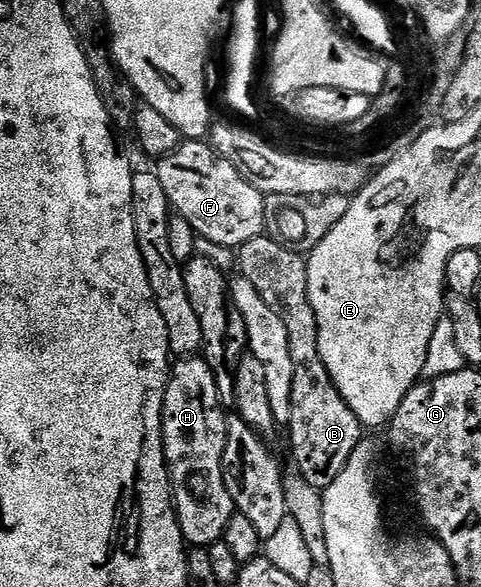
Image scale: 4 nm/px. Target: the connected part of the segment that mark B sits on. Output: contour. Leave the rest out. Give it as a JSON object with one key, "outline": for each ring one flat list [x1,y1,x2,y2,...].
{"outline":[[262,235,242,244,237,249,239,256,238,275,243,276,253,287,257,294,265,298,266,304,277,313,277,318,285,322,285,331,289,333,289,354,293,354,293,418,289,425,291,431,291,456,295,459,295,468,298,479,309,482,309,485,317,489,325,489,345,470,353,450,357,450,360,440,364,439,365,429,363,424,349,410,345,398,337,390,329,370,325,370,325,362,319,353,319,339,317,338,317,318,313,306,309,302,307,293,307,262,300,253,293,250,285,250,273,239,272,236]]}

